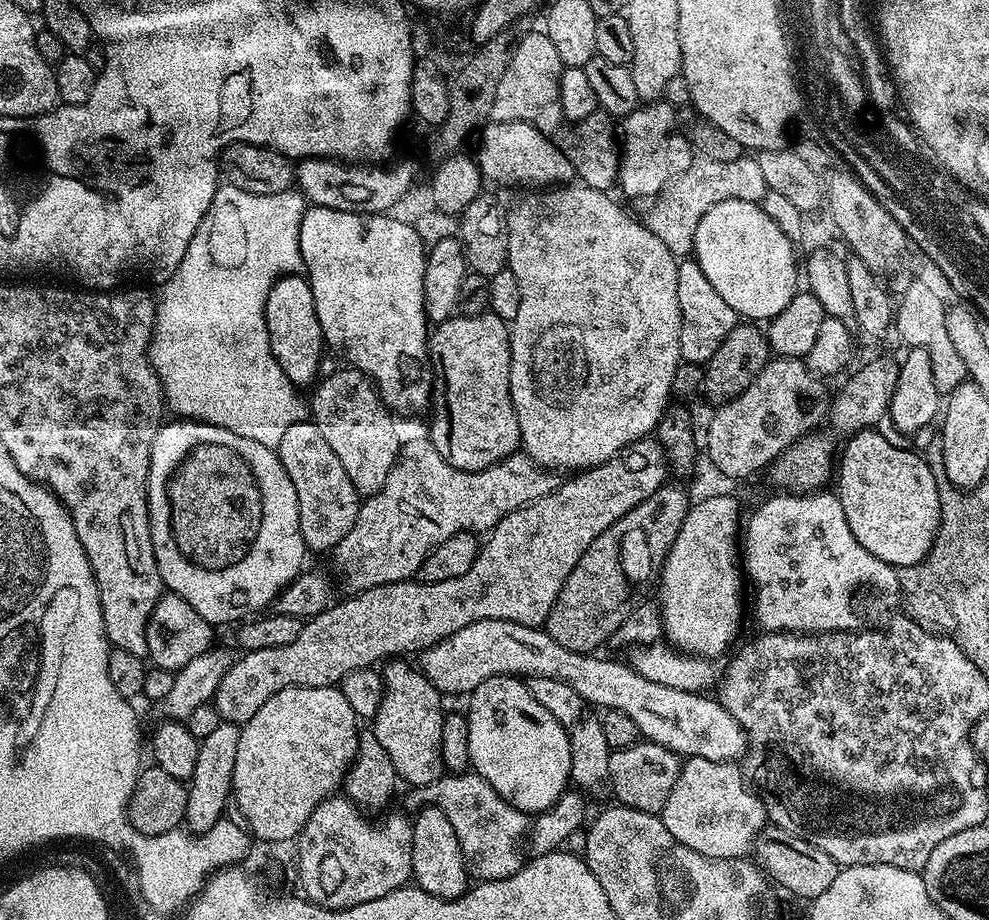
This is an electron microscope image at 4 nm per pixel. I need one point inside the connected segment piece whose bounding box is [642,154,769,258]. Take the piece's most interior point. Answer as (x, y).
(674, 215)

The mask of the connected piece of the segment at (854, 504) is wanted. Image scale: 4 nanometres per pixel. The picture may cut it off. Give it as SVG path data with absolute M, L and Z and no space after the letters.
M865 430L849 435L844 448L844 473L840 476L838 495L846 510L846 522L850 522L850 532L874 558L891 564L899 570L909 568L928 557L932 543L936 541L936 531L940 528L940 491L938 476L932 471L931 463L923 460L908 448L891 444L880 430Z

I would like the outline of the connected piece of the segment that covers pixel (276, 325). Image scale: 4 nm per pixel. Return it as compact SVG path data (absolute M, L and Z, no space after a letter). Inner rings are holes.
M300 274L281 276L274 282L266 298L264 317L270 338L270 350L278 366L282 366L286 378L290 378L290 382L297 386L305 386L304 384L308 383L311 385L317 379L316 371L320 368L320 355L326 352L322 326L318 322L318 310L314 310L311 284Z

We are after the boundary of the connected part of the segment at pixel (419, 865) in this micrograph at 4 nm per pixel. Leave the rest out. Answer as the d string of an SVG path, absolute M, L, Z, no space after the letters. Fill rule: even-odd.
M423 808L412 820L412 880L415 887L443 900L457 900L470 887L458 834L454 834L454 826L438 808Z

